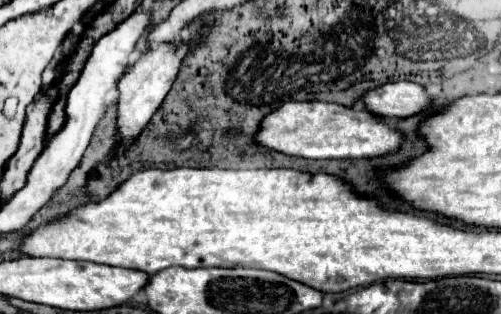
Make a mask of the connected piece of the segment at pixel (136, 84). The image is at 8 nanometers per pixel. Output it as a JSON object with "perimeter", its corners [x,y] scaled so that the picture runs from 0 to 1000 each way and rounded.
{"perimeter":[[[321,140],[313,153],[301,153],[277,178],[277,191],[253,223],[253,236],[238,261],[238,325],[234,325],[234,427],[230,452],[257,452],[257,439],[273,439],[281,414],[293,401],[309,350],[321,338],[329,299],[341,287],[353,223],[357,223],[357,185],[349,166],[357,146],[345,140]]]}

